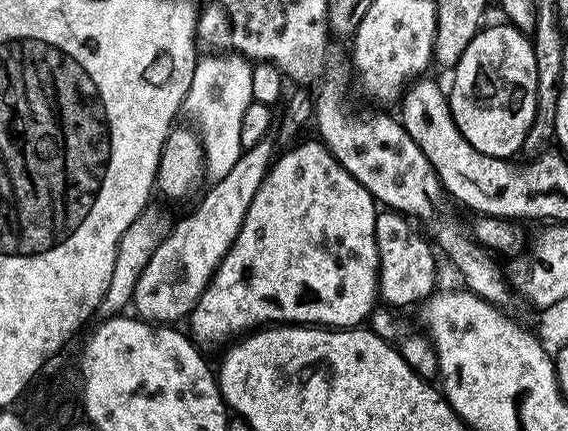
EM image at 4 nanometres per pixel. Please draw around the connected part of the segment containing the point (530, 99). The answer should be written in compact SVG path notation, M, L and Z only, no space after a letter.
M487 25L479 29L468 48L464 48L464 56L460 56L452 70L454 83L448 86L448 105L456 128L460 128L460 136L464 136L464 140L468 140L476 152L484 152L493 158L513 159L514 153L518 154L522 149L536 112L536 56L533 54L533 41L527 35L514 25L503 25Z

